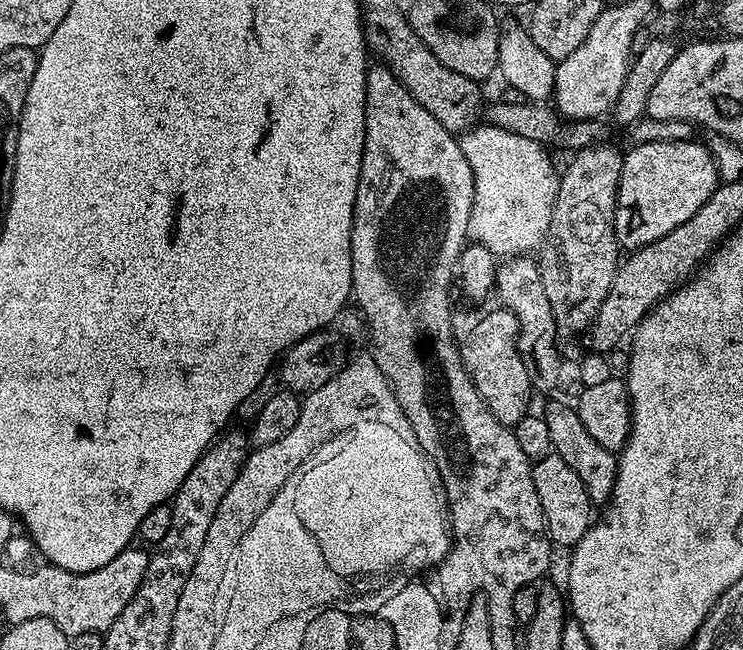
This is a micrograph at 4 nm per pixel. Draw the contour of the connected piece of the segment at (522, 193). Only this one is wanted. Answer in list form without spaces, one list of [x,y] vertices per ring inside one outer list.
[[[487,122],[463,133],[459,142],[474,174],[469,237],[486,245],[498,258],[535,253],[544,243],[556,201],[558,168],[556,172],[548,157],[549,149],[530,138],[522,138],[522,134],[512,134]]]

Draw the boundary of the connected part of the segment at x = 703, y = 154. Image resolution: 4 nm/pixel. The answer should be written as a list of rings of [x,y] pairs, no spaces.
[[[695,139],[637,144],[627,149],[616,195],[614,226],[621,249],[635,250],[658,242],[682,222],[694,218],[721,183],[711,151]]]

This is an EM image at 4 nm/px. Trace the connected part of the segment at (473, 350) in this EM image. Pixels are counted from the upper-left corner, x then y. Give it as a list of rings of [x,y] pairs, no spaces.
[[[496,306],[493,312],[488,312],[472,329],[468,332],[468,337],[463,337],[460,344],[460,361],[464,363],[464,369],[468,371],[468,377],[474,382],[474,386],[478,390],[478,394],[486,402],[486,406],[490,410],[490,414],[494,414],[494,418],[498,418],[498,422],[515,426],[524,416],[529,415],[530,408],[528,403],[534,397],[534,389],[526,366],[520,357],[520,351],[516,345],[517,338],[520,337],[520,327],[518,326],[518,318],[513,312],[509,312],[503,306]]]

